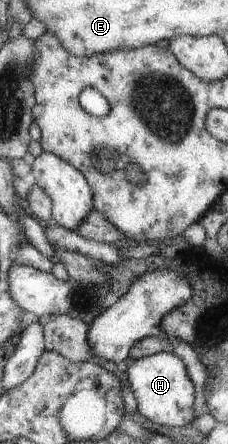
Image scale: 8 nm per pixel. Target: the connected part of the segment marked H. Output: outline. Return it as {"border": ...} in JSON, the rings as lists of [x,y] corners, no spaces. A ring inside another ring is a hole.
{"border":[[[161,352],[137,359],[128,368],[129,383],[137,401],[138,413],[152,423],[181,428],[197,420],[197,388],[189,378],[189,366],[175,353]]]}

